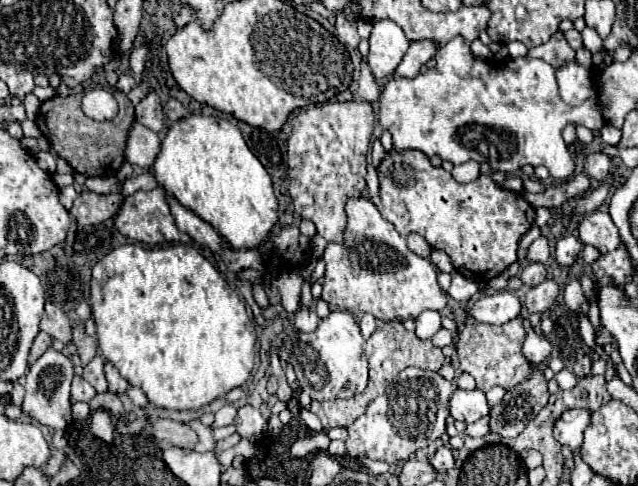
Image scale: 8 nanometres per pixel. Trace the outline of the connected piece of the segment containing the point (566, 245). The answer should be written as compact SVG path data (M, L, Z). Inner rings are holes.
M575 236L559 238L557 244L555 244L555 260L557 260L557 264L571 266L573 260L579 256L581 248L583 248L583 244Z

